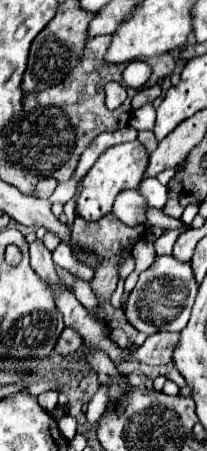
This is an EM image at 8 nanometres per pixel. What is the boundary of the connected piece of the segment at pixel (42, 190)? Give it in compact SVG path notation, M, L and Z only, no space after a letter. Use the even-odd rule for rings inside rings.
M45 178L45 180L41 180L41 182L35 186L33 196L37 196L37 198L49 198L49 196L53 194L55 186L57 186L57 180L53 180L53 178Z

